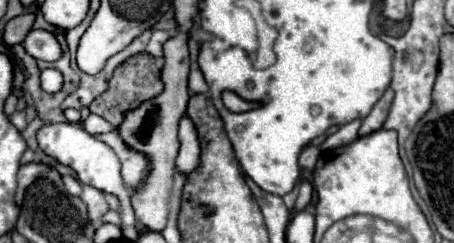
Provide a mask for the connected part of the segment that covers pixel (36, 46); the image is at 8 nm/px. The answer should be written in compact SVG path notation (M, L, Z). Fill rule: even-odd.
M32 29L24 39L24 47L34 59L58 61L62 57L62 45L58 43L56 35L44 29Z

